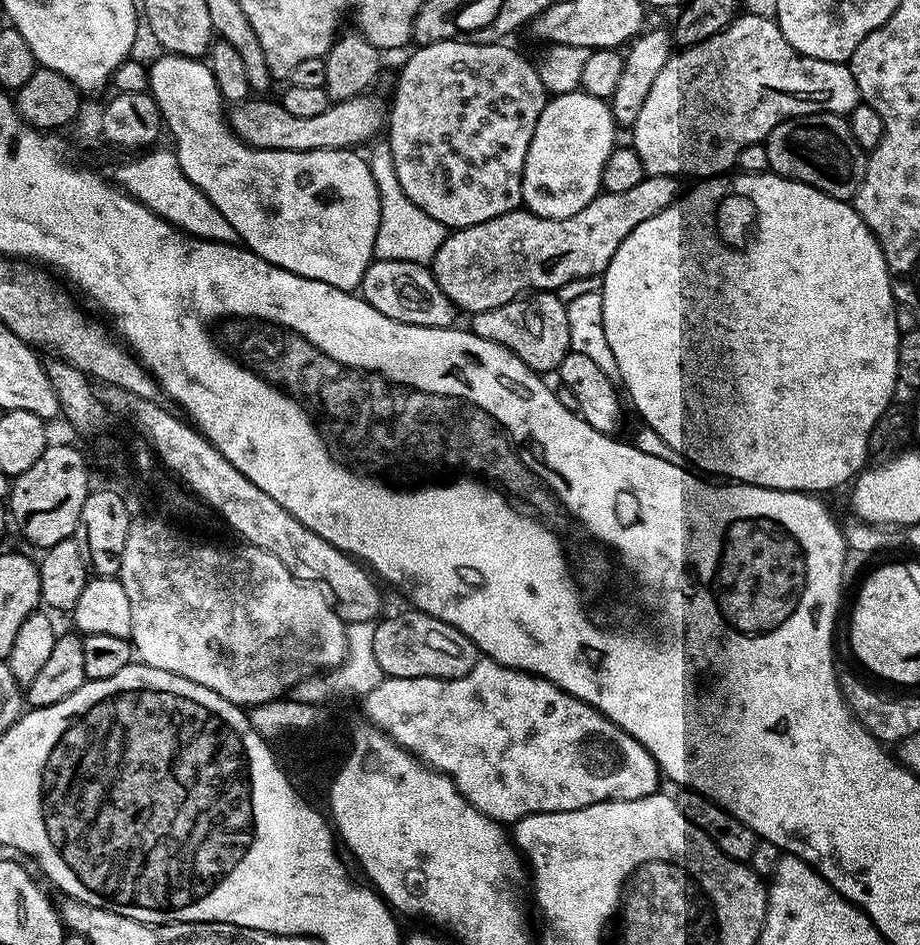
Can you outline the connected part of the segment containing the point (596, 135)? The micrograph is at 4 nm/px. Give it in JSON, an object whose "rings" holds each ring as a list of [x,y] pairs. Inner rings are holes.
{"rings":[[[577,90],[561,96],[552,96],[547,101],[538,118],[538,126],[534,126],[534,138],[530,138],[530,150],[526,150],[526,166],[522,174],[522,204],[527,211],[542,218],[570,218],[570,214],[578,214],[582,206],[590,206],[595,196],[602,189],[602,174],[612,149],[617,147],[616,132],[618,125],[612,117],[612,105],[602,98],[594,98],[594,94]]]}

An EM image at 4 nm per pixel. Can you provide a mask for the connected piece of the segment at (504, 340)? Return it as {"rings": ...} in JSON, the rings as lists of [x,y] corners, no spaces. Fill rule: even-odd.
{"rings":[[[533,290],[521,294],[516,299],[502,306],[494,306],[494,310],[482,310],[471,317],[470,330],[478,338],[486,338],[490,342],[498,342],[498,346],[506,346],[526,366],[541,374],[555,373],[559,369],[562,358],[570,350],[570,324],[566,322],[568,306],[556,297],[552,290]]]}

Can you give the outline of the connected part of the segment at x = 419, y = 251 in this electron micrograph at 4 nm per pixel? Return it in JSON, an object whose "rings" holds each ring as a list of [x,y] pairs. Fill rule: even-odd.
{"rings":[[[376,142],[371,148],[372,156],[367,157],[367,162],[380,195],[380,221],[375,255],[381,260],[405,260],[415,264],[431,261],[442,246],[446,229],[438,222],[434,222],[434,218],[430,218],[426,210],[418,210],[418,206],[414,206],[410,198],[406,198],[402,186],[398,186],[398,174],[394,174],[394,158],[388,143]]]}

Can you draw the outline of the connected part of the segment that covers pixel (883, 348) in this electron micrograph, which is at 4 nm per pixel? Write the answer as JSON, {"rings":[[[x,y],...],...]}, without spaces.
{"rings":[[[771,170],[762,174],[732,175],[721,174],[693,183],[696,185],[666,206],[662,214],[654,214],[654,218],[648,218],[642,226],[634,226],[616,248],[614,258],[610,258],[600,293],[602,326],[606,326],[606,342],[610,342],[614,354],[614,372],[618,380],[620,375],[619,383],[622,388],[624,383],[629,402],[644,419],[641,421],[654,430],[666,446],[674,446],[693,469],[701,473],[713,472],[720,476],[716,478],[727,478],[737,484],[753,484],[783,492],[825,494],[831,488],[855,481],[863,473],[869,463],[870,434],[878,418],[882,418],[883,412],[893,403],[892,395],[898,389],[901,333],[897,332],[896,296],[892,293],[886,258],[875,234],[849,201],[834,198],[809,184],[777,176]]]}

